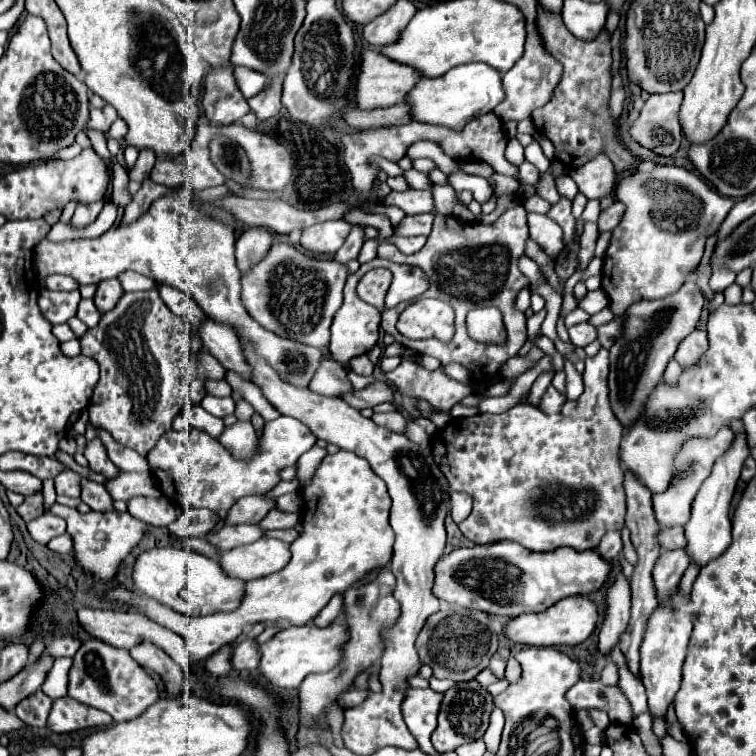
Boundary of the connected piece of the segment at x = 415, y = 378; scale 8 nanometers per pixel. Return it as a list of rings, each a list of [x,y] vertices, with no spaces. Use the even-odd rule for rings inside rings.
[[[402,358],[400,366],[386,374],[388,382],[404,396],[414,396],[430,402],[438,410],[450,410],[474,390],[470,384],[448,378],[442,370],[424,370],[412,358]]]

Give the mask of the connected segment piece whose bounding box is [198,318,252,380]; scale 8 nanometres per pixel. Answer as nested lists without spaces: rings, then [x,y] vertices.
[[[204,320],[198,330],[204,348],[212,352],[212,356],[224,366],[224,370],[236,372],[244,380],[252,380],[252,368],[246,362],[242,344],[232,330],[224,328],[224,324],[214,324],[214,320]]]

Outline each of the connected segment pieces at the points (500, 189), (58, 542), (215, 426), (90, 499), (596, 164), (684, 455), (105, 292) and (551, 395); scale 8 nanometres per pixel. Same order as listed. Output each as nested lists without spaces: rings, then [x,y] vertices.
[[[497,173],[493,175],[494,195],[514,194],[520,183],[508,176],[502,176]]]
[[[60,534],[58,538],[52,538],[48,542],[48,548],[54,550],[54,552],[60,552],[60,554],[70,552],[72,550],[72,538],[70,538],[70,534]]]
[[[192,406],[190,410],[184,412],[184,416],[186,416],[186,420],[188,420],[190,426],[194,426],[194,428],[206,432],[206,434],[210,434],[212,438],[220,438],[220,434],[224,432],[224,422],[220,418],[204,412],[200,406]]]
[[[82,480],[82,502],[96,512],[114,512],[114,498],[106,486],[92,480]]]
[[[598,152],[584,166],[570,170],[570,178],[578,184],[584,196],[602,198],[602,196],[612,196],[618,174],[614,170],[612,160],[604,152]]]
[[[722,426],[712,438],[706,438],[706,436],[690,438],[678,448],[678,452],[674,456],[674,462],[672,462],[672,480],[670,480],[668,490],[652,496],[654,514],[656,514],[656,520],[660,524],[664,524],[664,526],[684,526],[688,522],[688,516],[692,512],[692,500],[694,500],[696,492],[700,490],[700,484],[708,478],[714,460],[720,454],[724,454],[724,450],[732,444],[732,436],[734,436],[734,432],[728,426]]]
[[[110,278],[110,280],[102,280],[96,288],[96,296],[94,296],[94,304],[98,306],[100,312],[108,312],[116,306],[116,302],[120,300],[120,296],[124,294],[120,280],[118,278]]]
[[[548,386],[546,392],[544,392],[544,396],[540,398],[538,408],[544,414],[548,414],[548,416],[556,416],[560,412],[560,408],[562,408],[564,402],[566,402],[566,396],[562,396],[554,386]]]

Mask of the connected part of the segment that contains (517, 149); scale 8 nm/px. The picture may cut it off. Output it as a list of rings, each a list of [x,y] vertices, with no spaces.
[[[515,137],[508,139],[507,147],[505,150],[505,157],[515,166],[519,166],[522,164],[522,162],[525,161],[524,147]]]

